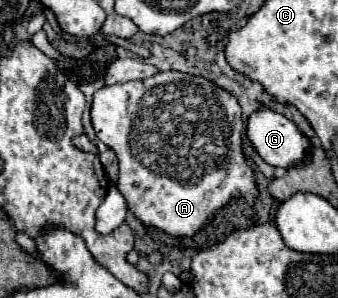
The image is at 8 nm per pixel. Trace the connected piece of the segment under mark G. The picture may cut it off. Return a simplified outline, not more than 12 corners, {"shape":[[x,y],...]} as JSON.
{"shape":[[269,108],[249,116],[247,140],[267,164],[305,162],[309,140]]}

